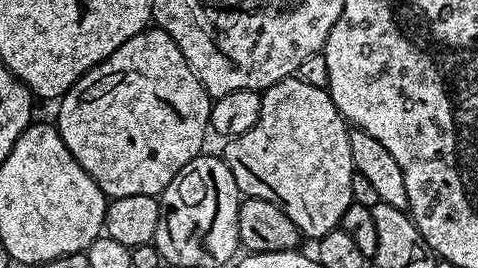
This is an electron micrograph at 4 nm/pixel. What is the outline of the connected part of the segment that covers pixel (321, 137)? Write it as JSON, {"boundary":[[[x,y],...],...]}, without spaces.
{"boundary":[[[297,75],[288,76],[265,89],[256,126],[244,134],[227,139],[226,149],[221,149],[220,155],[228,170],[232,170],[232,178],[236,178],[236,186],[243,197],[255,196],[280,206],[280,210],[292,218],[303,237],[311,236],[311,241],[317,242],[341,225],[344,210],[354,203],[352,178],[355,170],[350,145],[351,129],[334,105],[329,91],[321,83],[309,84],[306,80],[298,79]]]}

